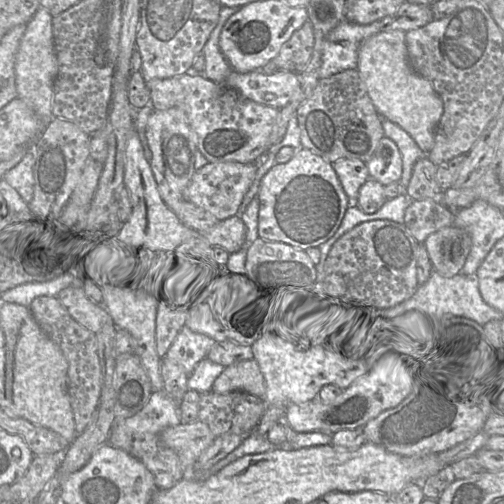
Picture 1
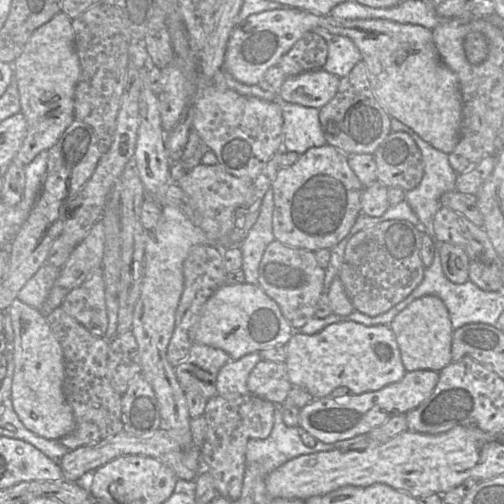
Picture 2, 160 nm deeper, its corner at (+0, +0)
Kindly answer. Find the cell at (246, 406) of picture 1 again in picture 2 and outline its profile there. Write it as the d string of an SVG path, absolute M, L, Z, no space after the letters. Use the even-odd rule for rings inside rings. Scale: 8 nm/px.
M247 394L235 399L215 396L207 400L204 418L207 435L200 449L199 474L209 471L214 479L216 491L224 498L237 501L242 493L245 474L247 442L251 438L266 439L274 425L276 405L270 401Z

